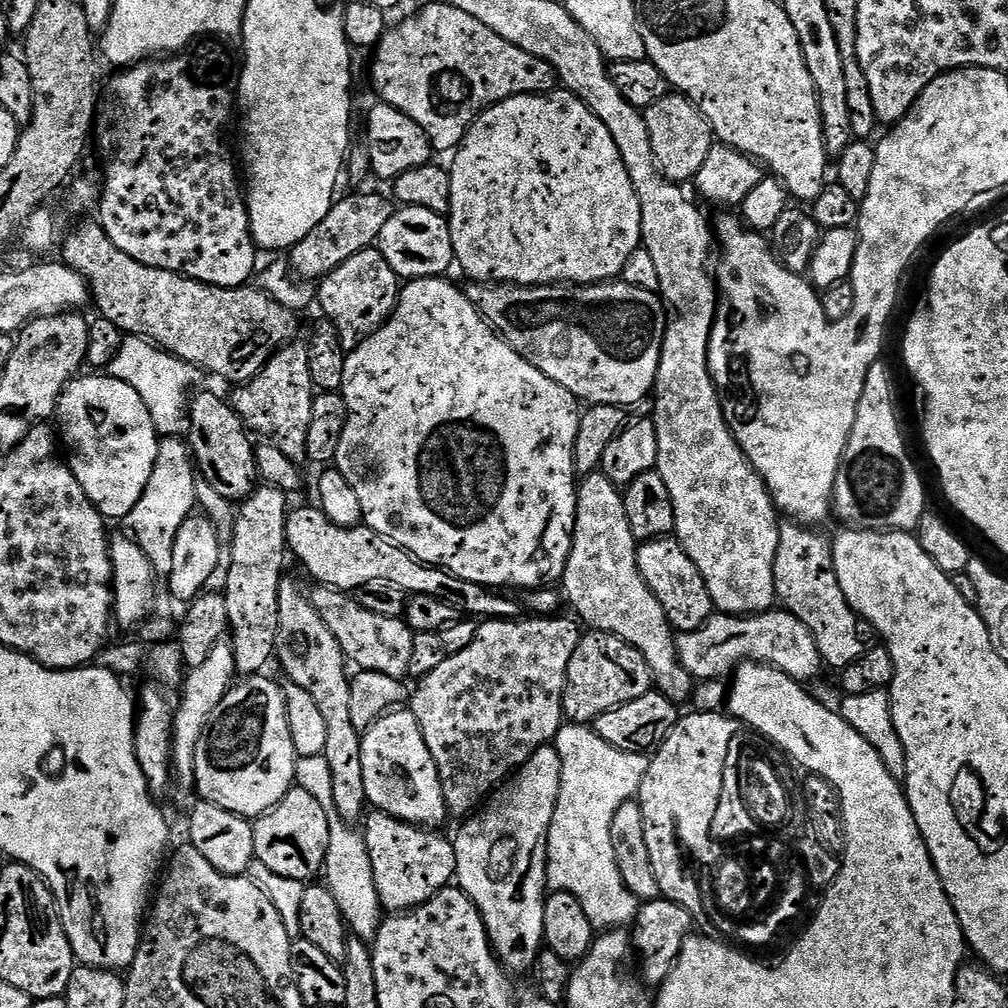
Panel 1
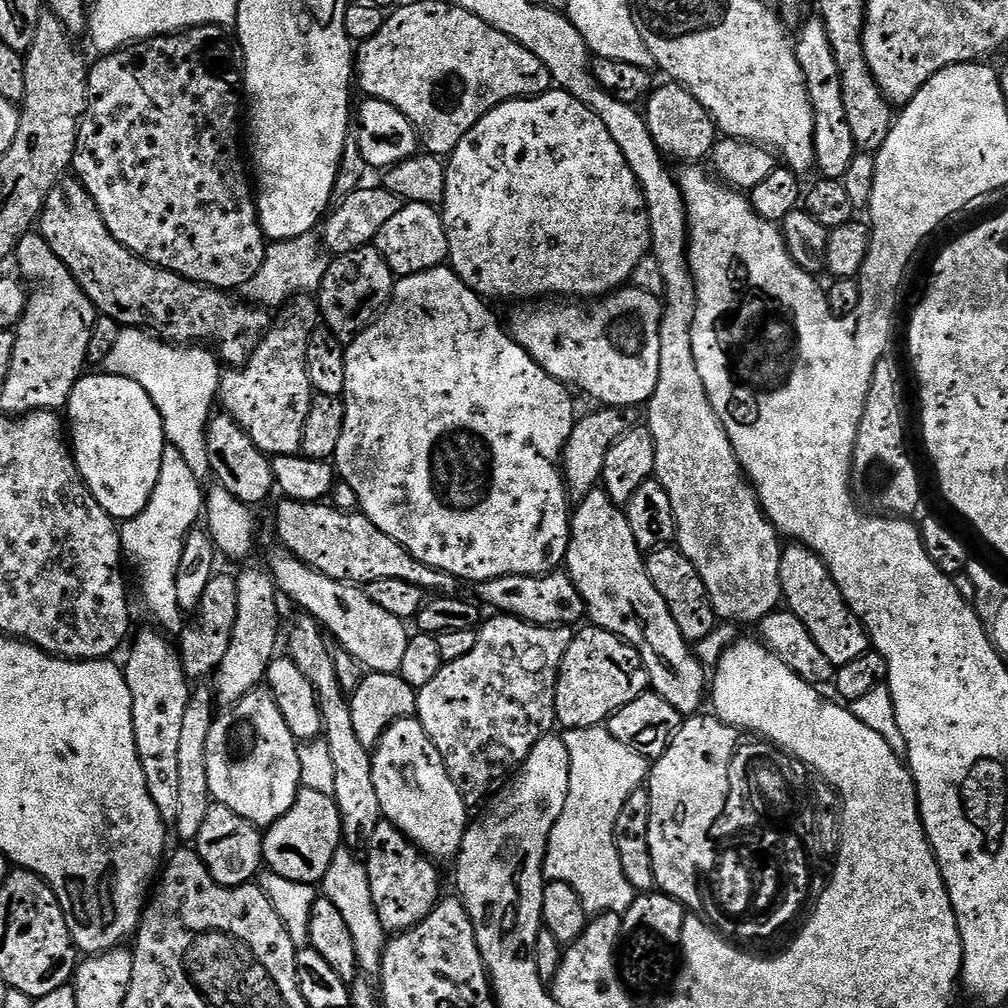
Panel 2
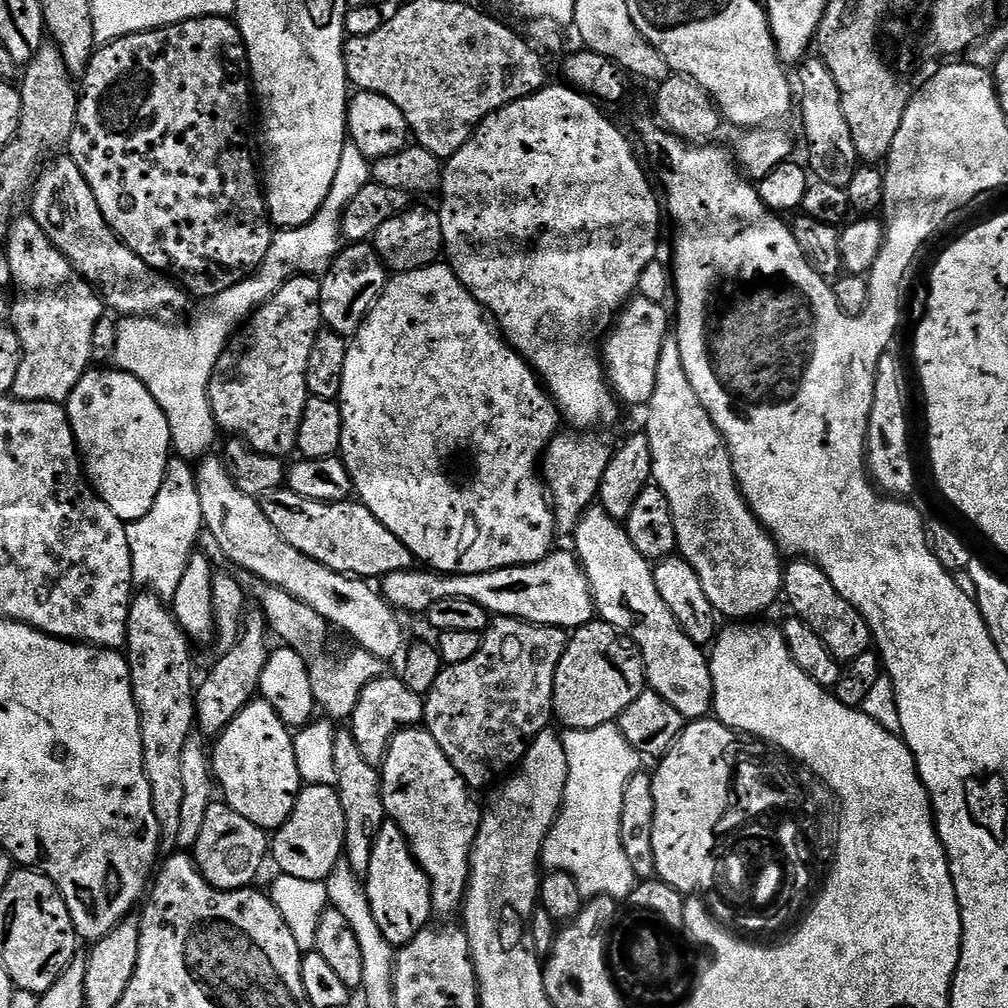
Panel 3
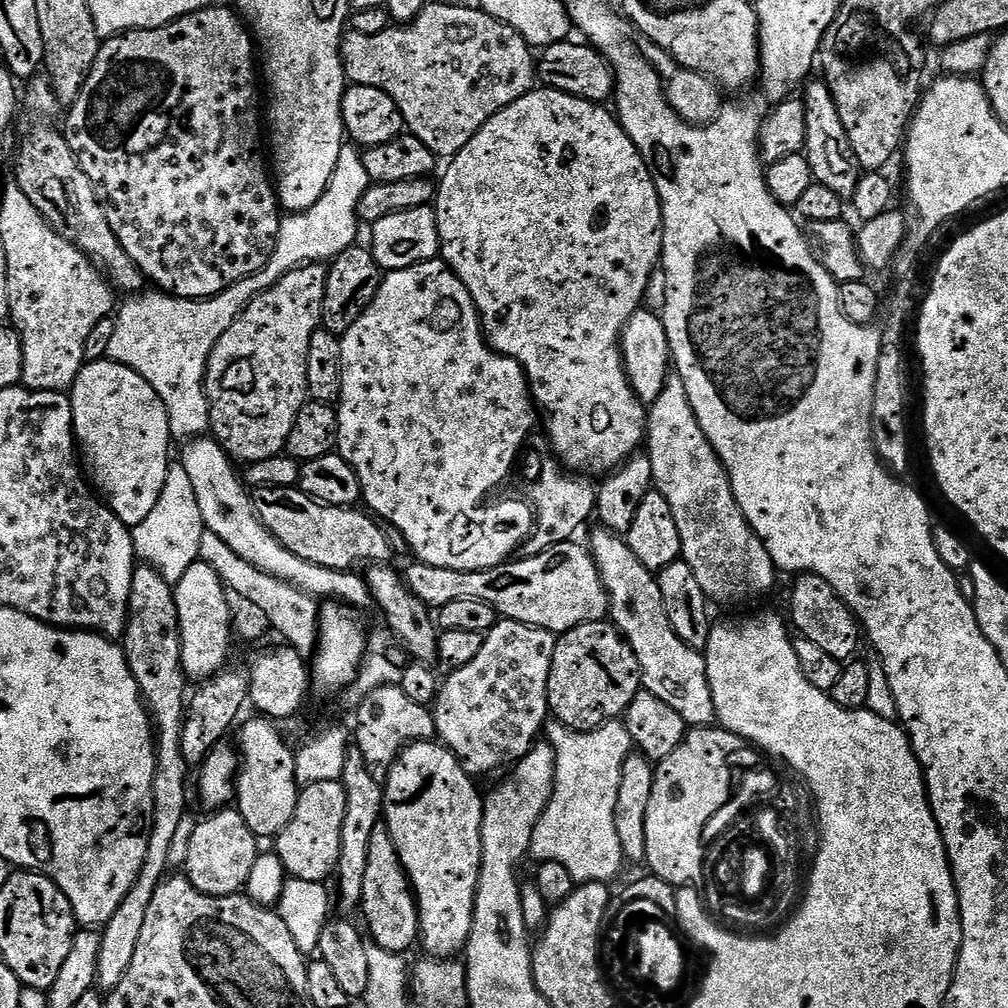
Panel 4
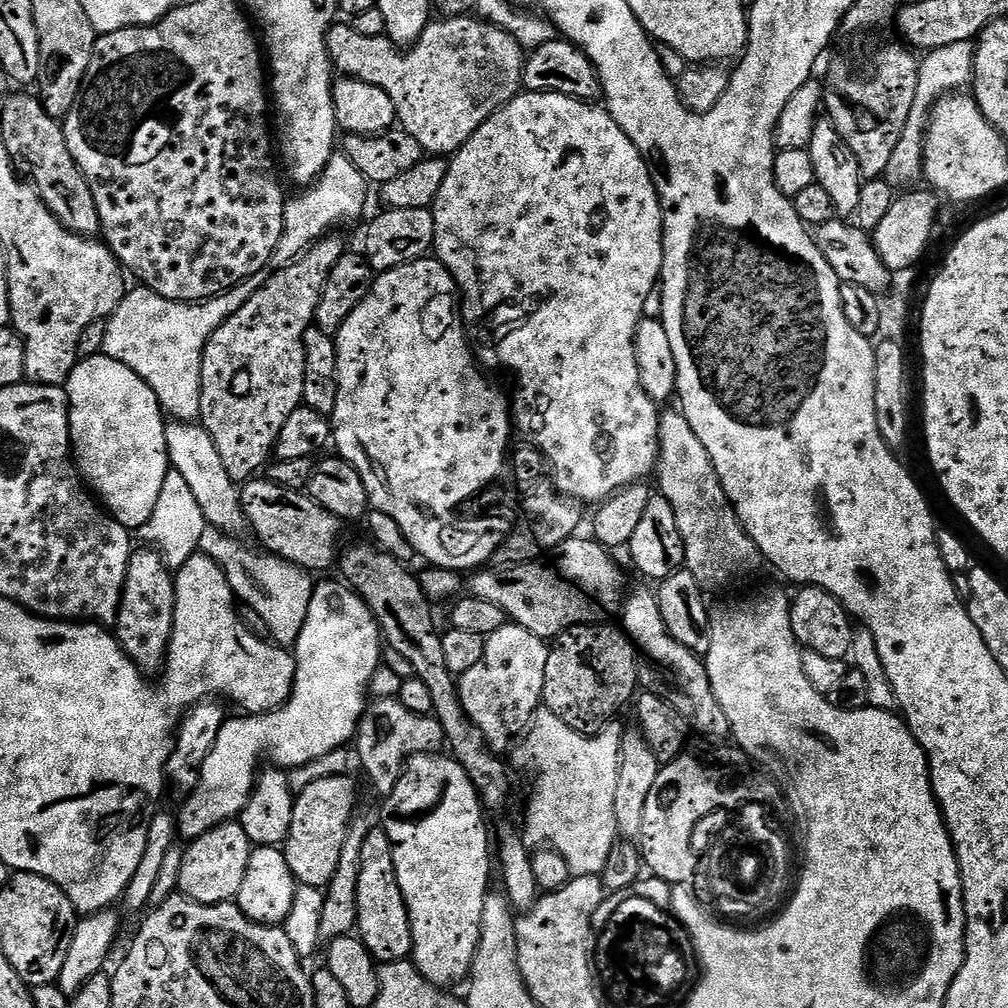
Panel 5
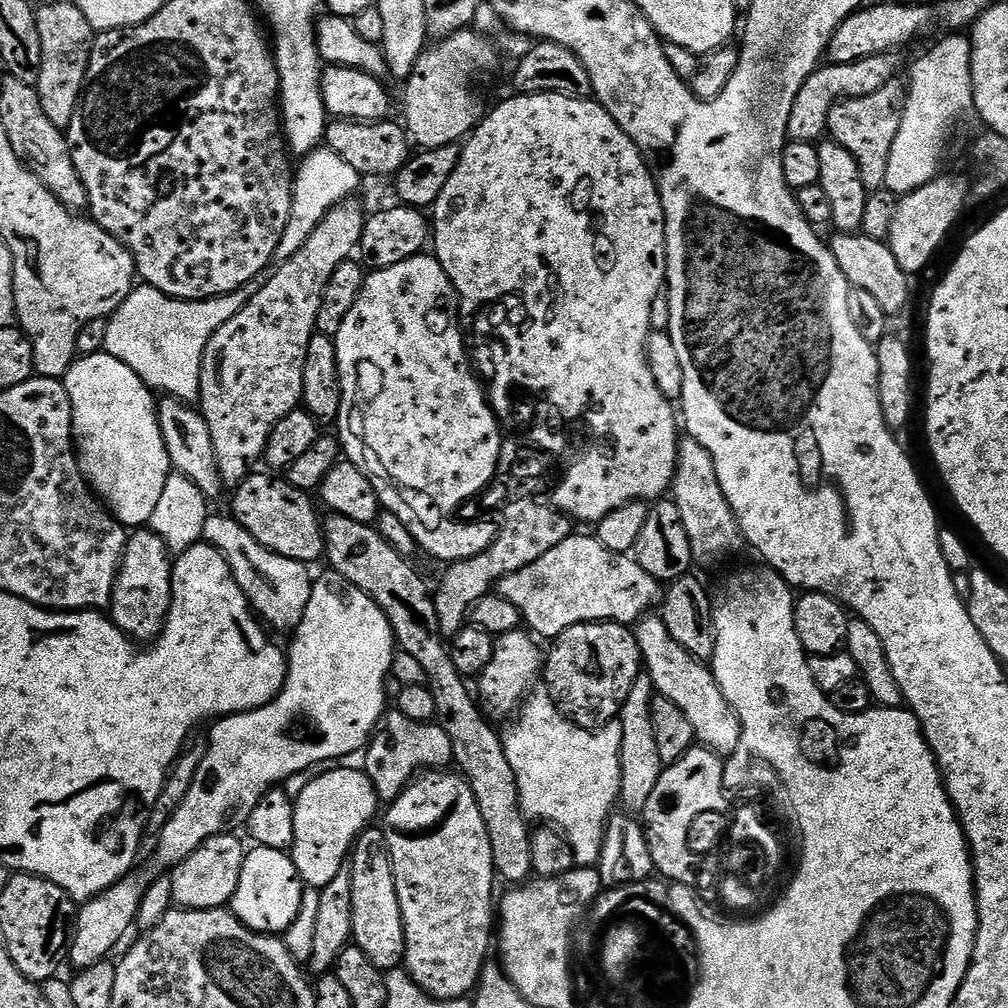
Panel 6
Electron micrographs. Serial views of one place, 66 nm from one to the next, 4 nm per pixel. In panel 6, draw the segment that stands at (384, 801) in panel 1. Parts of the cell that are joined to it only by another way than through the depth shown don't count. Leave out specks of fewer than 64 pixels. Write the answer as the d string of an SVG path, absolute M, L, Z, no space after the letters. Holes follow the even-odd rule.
M428 770L419 778L413 779L403 794L387 805L383 813L382 831L388 843L388 853L392 859L392 869L398 890L398 902L404 919L406 946L404 947L403 967L410 973L412 980L424 992L430 993L436 1000L463 1000L477 987L480 972L489 959L488 947L494 944L494 900L492 904L492 883L498 877L492 865L490 854L490 834L486 834L486 822L482 822L482 814L478 811L478 802L474 802L474 794L463 776L452 770Z

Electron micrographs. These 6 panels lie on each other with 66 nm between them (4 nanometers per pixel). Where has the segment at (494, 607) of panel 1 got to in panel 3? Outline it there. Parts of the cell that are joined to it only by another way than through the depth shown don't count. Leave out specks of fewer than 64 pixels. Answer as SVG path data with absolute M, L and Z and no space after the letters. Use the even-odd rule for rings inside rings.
M286 486L275 488L259 497L260 509L270 518L274 530L294 546L302 550L306 558L314 558L322 566L353 578L383 578L396 571L406 571L414 564L411 550L404 545L370 510L359 502L323 504L294 494Z

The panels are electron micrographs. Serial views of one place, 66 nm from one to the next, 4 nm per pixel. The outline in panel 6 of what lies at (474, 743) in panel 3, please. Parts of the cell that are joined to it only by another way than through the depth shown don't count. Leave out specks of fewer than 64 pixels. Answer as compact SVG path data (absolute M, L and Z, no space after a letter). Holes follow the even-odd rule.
M524 630L508 632L496 640L490 662L480 672L474 684L474 692L478 697L478 703L484 715L493 721L500 720L503 716L509 715L508 717L511 717L523 705L529 695L530 689L533 687L533 685L531 686L532 679L535 676L537 679L541 675L542 648L540 652L540 648L535 642L537 643Z

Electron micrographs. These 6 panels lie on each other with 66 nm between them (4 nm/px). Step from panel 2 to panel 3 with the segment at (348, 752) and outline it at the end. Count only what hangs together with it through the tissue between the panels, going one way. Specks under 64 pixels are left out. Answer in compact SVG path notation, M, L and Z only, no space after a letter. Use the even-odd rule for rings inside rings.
M337 731L333 746L334 765L337 771L335 789L340 796L342 810L346 814L344 856L353 873L363 878L370 870L372 840L386 822L384 799L380 789L380 773L377 768L370 766L370 762L366 762L366 758L362 758L362 753L358 750L358 742L354 742L351 731Z

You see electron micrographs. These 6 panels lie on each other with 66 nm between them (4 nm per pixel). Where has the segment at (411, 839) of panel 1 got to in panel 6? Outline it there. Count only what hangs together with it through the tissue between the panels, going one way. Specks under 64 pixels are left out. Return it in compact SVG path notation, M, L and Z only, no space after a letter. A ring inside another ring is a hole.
M369 826L364 829L364 833L357 838L356 843L350 853L350 867L352 870L352 893L354 894L354 922L352 923L352 939L355 947L362 950L362 954L366 954L366 958L370 958L370 962L374 962L374 966L378 966L381 970L391 970L403 965L404 947L406 946L406 934L404 933L404 919L402 918L402 910L398 902L398 890L396 889L396 879L394 878L394 870L392 869L392 859L388 853L388 843L384 837L383 831L379 827Z

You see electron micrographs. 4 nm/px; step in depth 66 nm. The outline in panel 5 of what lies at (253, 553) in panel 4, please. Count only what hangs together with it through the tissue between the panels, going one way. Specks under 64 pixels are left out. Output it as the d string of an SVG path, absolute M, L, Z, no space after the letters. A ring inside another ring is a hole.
M196 422L169 423L166 427L166 446L170 468L186 478L207 523L218 531L231 534L245 531L246 521L240 501L240 488L237 481L232 480L230 474L226 474L226 466L222 466L222 457L218 455L218 446L214 446L214 438L210 438L208 431Z

